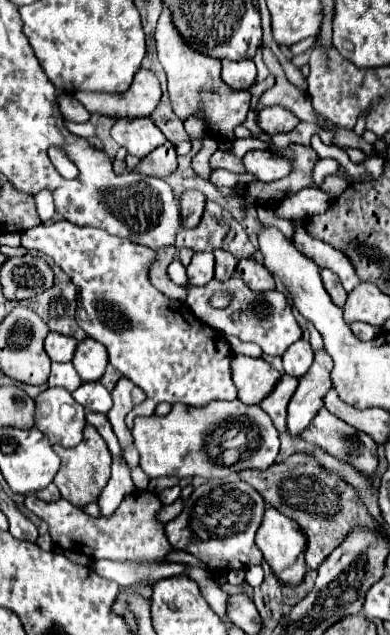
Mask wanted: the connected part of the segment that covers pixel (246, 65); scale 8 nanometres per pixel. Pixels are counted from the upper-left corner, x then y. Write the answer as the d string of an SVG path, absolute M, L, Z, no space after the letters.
M229 59L221 61L221 79L231 87L231 89L249 89L255 83L257 69L251 59L229 63Z

